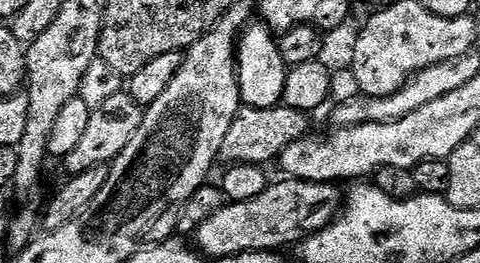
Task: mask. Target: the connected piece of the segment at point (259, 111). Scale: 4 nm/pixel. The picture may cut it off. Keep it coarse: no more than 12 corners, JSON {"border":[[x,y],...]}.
{"border":[[244,106],[218,162],[268,165],[304,138],[312,116]]}

